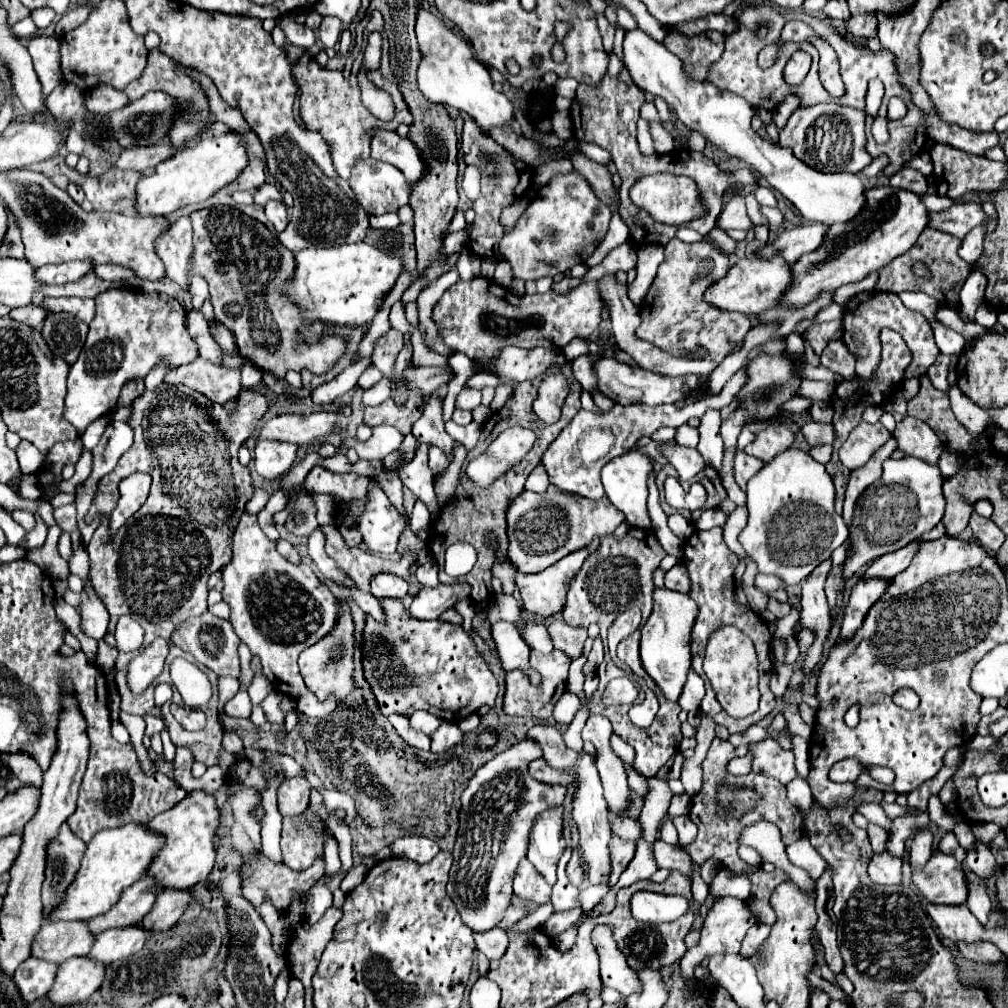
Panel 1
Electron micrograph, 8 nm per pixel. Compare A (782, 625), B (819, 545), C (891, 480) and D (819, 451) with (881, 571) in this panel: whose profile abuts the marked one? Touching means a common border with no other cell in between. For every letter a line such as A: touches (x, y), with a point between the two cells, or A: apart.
A: apart
B: apart
C: touches (895, 550)
D: apart

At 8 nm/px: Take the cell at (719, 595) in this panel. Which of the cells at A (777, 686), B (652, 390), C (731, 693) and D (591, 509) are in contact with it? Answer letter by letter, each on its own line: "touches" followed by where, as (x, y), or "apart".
A: touches (769, 684)
B: apart
C: touches (710, 681)
D: apart

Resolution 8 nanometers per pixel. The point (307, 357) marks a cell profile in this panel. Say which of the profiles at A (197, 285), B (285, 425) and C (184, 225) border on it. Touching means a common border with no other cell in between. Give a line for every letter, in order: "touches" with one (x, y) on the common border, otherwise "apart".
A: touches (206, 282)
B: apart
C: touches (193, 244)

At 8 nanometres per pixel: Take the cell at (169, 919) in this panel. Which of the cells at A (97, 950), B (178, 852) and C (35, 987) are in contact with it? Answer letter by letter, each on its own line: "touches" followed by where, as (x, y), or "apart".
A: touches (144, 928)
B: touches (175, 889)
C: apart

